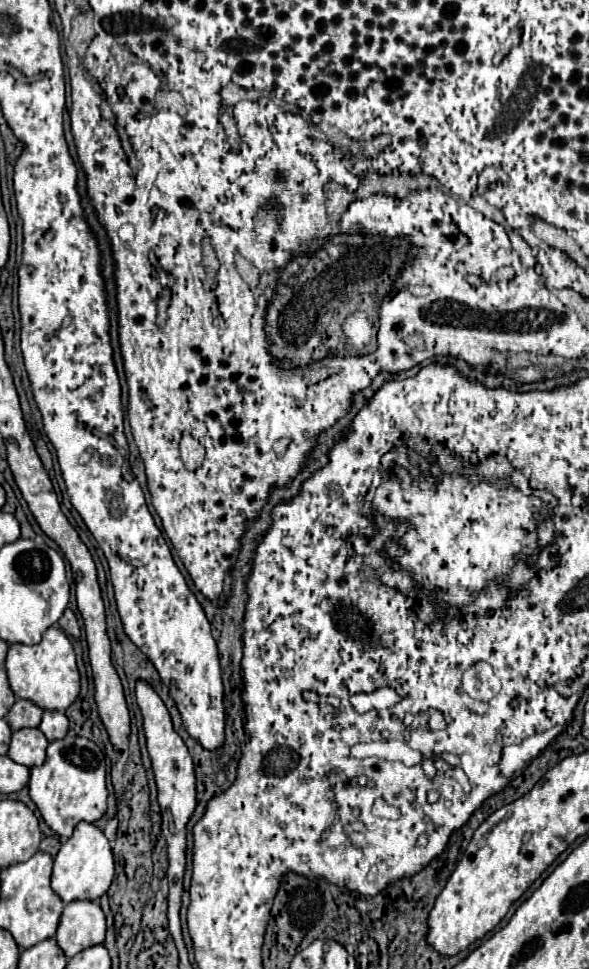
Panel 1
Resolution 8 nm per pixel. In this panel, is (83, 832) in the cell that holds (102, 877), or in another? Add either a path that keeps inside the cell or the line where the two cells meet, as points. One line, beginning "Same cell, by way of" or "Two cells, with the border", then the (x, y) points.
Same cell, by way of (92, 857)

